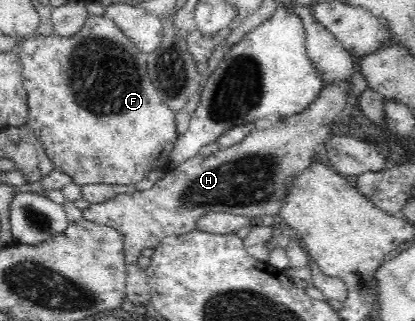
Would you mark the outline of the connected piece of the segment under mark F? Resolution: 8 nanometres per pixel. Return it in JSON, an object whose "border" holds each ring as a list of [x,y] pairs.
{"border":[[[89,16],[80,32],[74,36],[42,36],[36,35],[29,37],[21,42],[17,50],[19,58],[23,65],[23,87],[27,91],[29,114],[27,124],[33,129],[37,140],[41,143],[48,158],[54,164],[53,168],[59,170],[73,178],[75,184],[79,186],[106,184],[106,185],[123,185],[137,184],[145,180],[149,172],[155,169],[168,168],[170,152],[174,147],[178,134],[175,129],[175,113],[159,97],[151,77],[148,75],[147,53],[141,52],[131,39],[117,27],[113,20],[105,16]]]}

